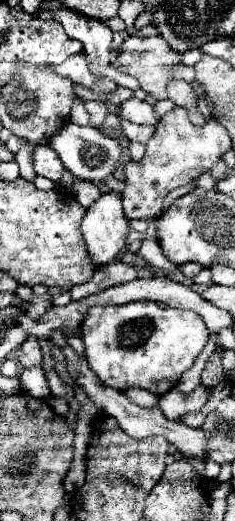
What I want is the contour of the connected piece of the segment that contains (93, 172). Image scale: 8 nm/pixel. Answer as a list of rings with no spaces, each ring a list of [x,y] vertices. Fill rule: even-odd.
[[[68,123],[64,127],[64,131],[58,131],[52,141],[50,141],[50,147],[58,153],[60,161],[64,163],[64,167],[78,179],[84,179],[84,181],[92,181],[92,183],[100,183],[104,181],[106,177],[110,177],[116,167],[120,165],[122,161],[122,147],[116,139],[110,139],[110,137],[104,137],[100,131],[96,131],[94,127],[80,127],[80,125],[74,125],[74,123]]]

